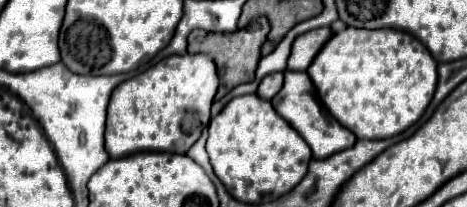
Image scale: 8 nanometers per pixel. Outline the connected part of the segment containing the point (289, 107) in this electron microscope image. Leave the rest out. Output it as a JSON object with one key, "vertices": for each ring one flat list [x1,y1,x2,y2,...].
{"vertices":[[286,71,284,73,284,85,282,91,278,91,278,95,272,99,272,105,276,109,276,113,280,117,284,117,302,137,304,141,310,145,312,149,312,157,314,159,326,159,338,151,350,149,356,143,356,137,352,131,348,131,346,127,342,127,328,111,324,105,318,103,316,95,314,95,314,85,310,81,310,77,302,71]]}

